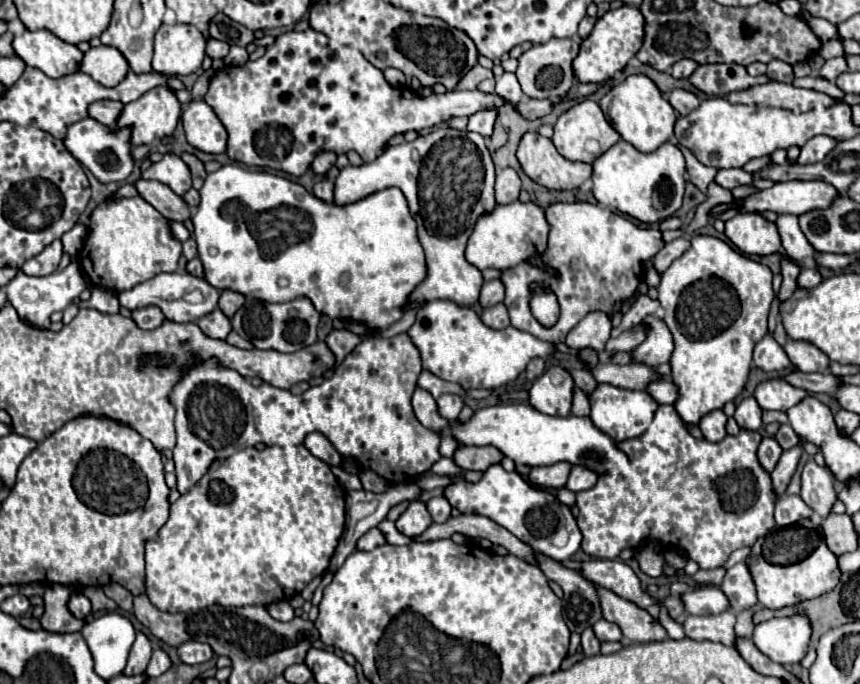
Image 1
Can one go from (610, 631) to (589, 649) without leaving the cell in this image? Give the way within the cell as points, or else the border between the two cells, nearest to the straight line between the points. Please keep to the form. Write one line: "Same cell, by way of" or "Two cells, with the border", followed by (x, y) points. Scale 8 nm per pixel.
Two cells, with the border (592, 628), (593, 632), (595, 633), (595, 636), (602, 643)

